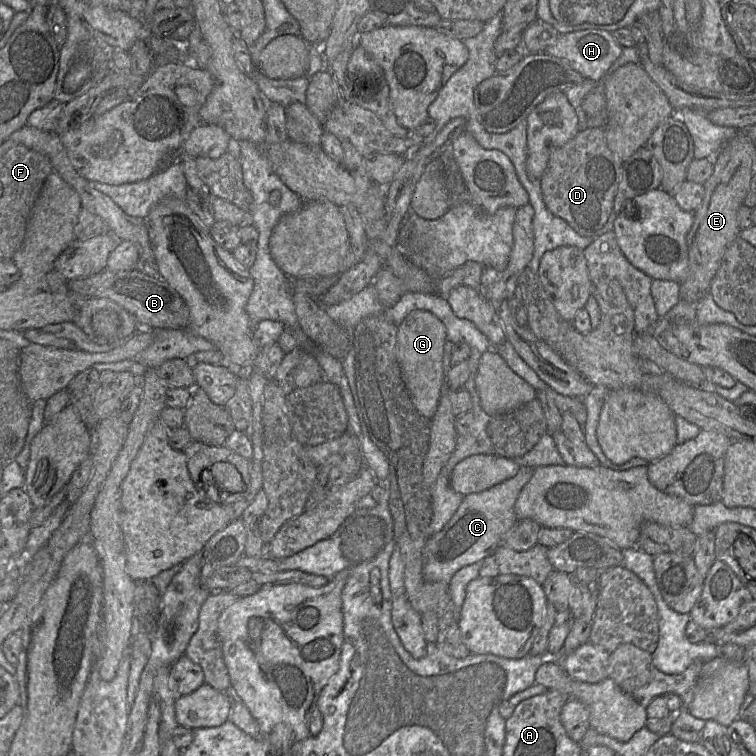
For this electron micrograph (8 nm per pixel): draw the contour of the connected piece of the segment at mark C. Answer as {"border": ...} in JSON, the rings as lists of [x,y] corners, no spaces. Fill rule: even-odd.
{"border":[[[522,465],[514,477],[484,491],[464,496],[452,518],[425,544],[422,569],[425,579],[431,582],[449,583],[461,568],[493,554],[504,535],[518,521],[514,506],[533,472],[534,468]]]}

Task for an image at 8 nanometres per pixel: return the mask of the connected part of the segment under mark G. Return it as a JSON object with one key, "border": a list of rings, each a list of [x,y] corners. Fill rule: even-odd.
{"border":[[[414,310],[398,325],[398,362],[413,405],[421,415],[428,419],[431,419],[437,411],[445,382],[443,355],[446,341],[445,325],[429,311]]]}

